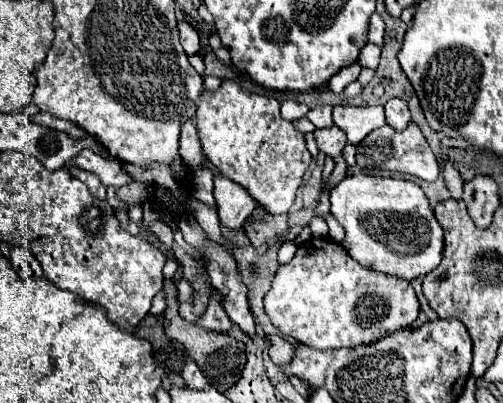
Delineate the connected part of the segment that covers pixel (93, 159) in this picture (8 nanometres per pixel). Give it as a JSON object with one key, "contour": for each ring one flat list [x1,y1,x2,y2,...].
{"contour":[[83,150,75,160,73,164,77,168,83,168,91,174,97,174,97,178,105,184,105,186,123,186,123,184,129,184,131,178,121,170,121,162,115,160,115,158,105,158,105,156,99,156,91,150]]}

